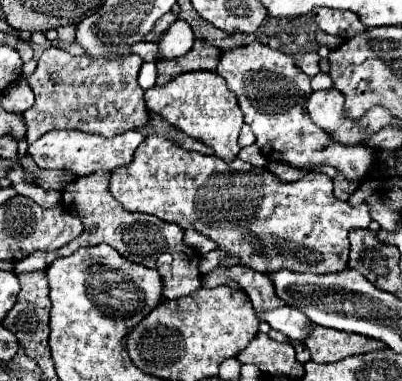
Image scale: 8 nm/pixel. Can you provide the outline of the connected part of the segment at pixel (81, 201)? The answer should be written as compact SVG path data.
M98 171L92 173L88 177L78 177L72 183L68 183L62 191L62 207L70 213L82 219L84 223L84 231L82 235L78 235L74 241L70 241L68 245L64 245L58 251L52 253L32 253L20 261L16 261L16 273L26 273L26 271L38 271L38 269L48 269L48 265L58 259L58 257L66 257L72 251L80 249L80 247L90 247L90 245L100 245L100 243L108 243L110 247L114 247L124 259L132 261L132 263L140 263L144 267L156 269L160 273L162 279L162 295L166 299L180 299L186 297L194 291L198 291L202 287L202 275L198 271L198 259L200 253L192 247L188 247L182 237L184 231L174 225L174 223L166 223L154 215L146 215L146 213L130 213L126 209L122 209L122 205L112 197L110 193L110 173L106 171Z

